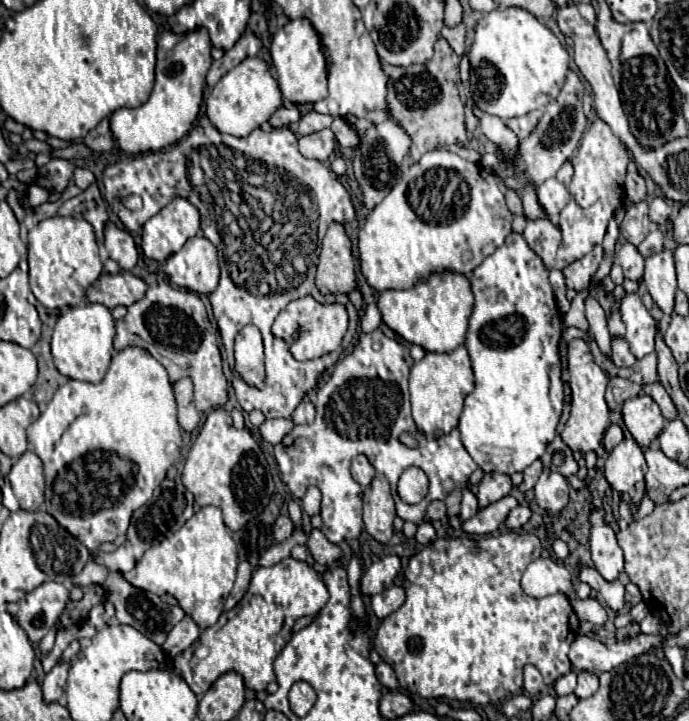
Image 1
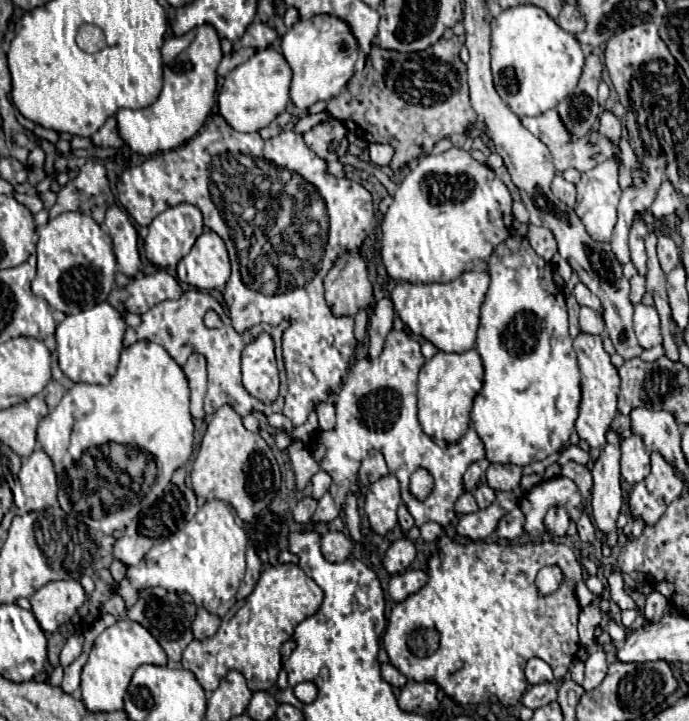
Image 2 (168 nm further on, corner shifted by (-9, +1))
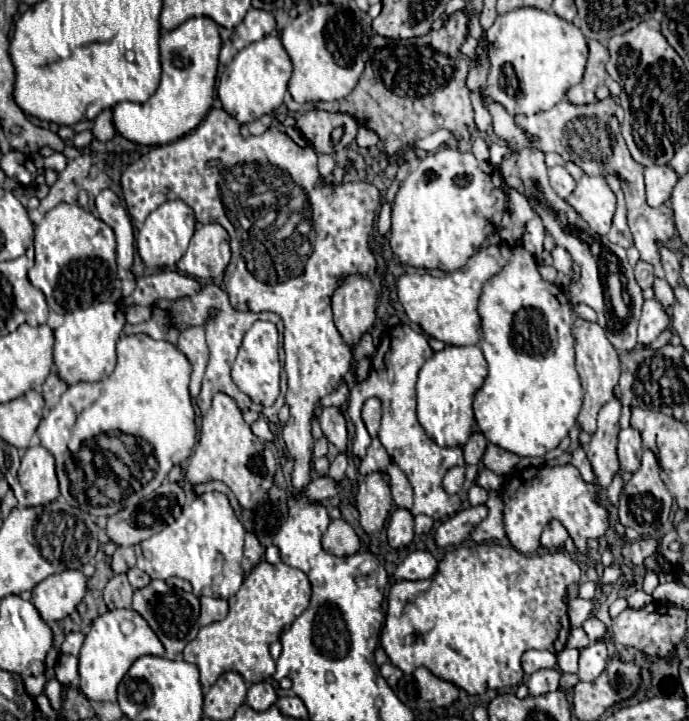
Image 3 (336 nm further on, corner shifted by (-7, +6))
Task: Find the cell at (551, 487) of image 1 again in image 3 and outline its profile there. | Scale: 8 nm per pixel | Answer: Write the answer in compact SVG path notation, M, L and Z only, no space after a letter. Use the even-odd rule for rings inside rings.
M551 520L551 524L547 524L547 528L541 534L541 546L551 548L551 550L561 548L567 538L569 538L569 534L563 528L563 524L559 524L559 520Z

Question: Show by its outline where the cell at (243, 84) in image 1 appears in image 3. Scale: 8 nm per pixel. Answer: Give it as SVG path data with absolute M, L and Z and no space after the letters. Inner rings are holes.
M269 34L263 40L243 48L231 60L231 64L223 70L219 78L217 96L223 104L223 110L229 116L233 116L239 124L249 124L265 114L275 112L283 104L289 78L291 78L289 54L285 52L281 40L275 34Z

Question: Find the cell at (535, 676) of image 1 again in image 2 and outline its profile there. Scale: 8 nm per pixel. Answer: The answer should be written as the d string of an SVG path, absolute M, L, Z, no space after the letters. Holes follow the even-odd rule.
M533 657L527 661L527 667L525 667L525 675L527 675L527 681L531 685L537 685L537 683L545 683L545 681L555 681L553 677L553 669L539 657Z

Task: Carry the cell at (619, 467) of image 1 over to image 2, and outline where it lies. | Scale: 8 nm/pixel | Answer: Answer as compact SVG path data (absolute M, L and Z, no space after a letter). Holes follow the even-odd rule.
M639 435L621 441L621 475L629 485L635 485L649 475L649 453Z

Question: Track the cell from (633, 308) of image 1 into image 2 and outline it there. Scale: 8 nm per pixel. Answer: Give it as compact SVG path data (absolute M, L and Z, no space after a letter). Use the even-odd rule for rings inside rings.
M643 303L635 305L635 333L637 333L639 345L645 349L661 343L659 315L655 307L647 307Z

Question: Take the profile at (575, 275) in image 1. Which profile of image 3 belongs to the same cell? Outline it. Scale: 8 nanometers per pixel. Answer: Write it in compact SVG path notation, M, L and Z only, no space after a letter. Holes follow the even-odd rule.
M479 14L469 16L469 36L473 36L477 40L477 50L475 50L475 58L471 60L471 70L467 76L467 88L473 92L477 90L481 94L483 106L489 110L491 120L493 120L493 132L499 140L505 140L507 146L511 148L511 152L517 158L517 170L519 170L519 178L523 182L523 196L527 196L527 200L531 200L531 208L535 208L535 214L543 220L545 230L553 236L555 244L565 248L573 262L579 264L581 268L581 278L579 282L571 284L565 294L571 302L583 302L587 306L591 306L597 316L599 316L599 326L605 330L609 342L619 350L631 350L637 346L637 320L641 314L641 306L643 306L643 296L641 296L641 288L637 286L635 278L633 278L633 268L627 262L625 256L625 248L619 248L617 244L611 244L607 240L607 236L595 236L595 232L591 232L591 228L587 228L587 222L559 196L555 196L553 188L549 186L549 178L547 178L547 166L545 166L545 154L533 148L531 136L527 136L527 132L523 132L517 124L515 118L501 106L495 104L489 96L485 96L485 86L487 86L487 72L489 72L489 60L487 60L487 48L485 48L485 38L483 38L483 26L479 24Z

